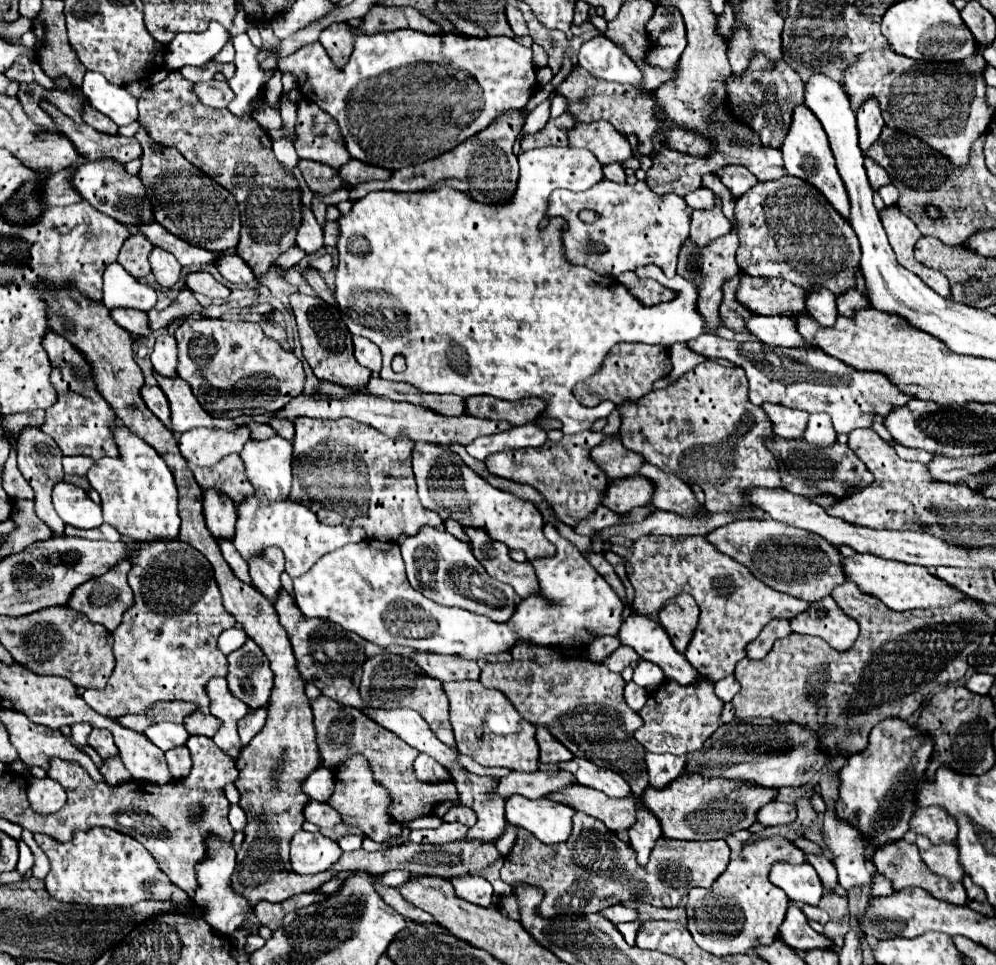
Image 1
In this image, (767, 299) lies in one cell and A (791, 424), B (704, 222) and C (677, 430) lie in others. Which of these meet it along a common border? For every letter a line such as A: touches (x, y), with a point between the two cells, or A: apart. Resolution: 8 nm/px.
A: apart
B: apart
C: apart

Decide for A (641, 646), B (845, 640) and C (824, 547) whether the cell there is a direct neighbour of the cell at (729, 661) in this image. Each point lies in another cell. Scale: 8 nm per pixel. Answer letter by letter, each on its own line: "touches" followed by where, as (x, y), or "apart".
A: touches (690, 664)
B: touches (799, 612)
C: touches (752, 574)

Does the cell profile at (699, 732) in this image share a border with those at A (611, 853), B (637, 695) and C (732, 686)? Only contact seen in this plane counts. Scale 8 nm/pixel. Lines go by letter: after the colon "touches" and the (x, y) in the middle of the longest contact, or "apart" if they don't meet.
A: apart
B: touches (644, 704)
C: touches (716, 694)

